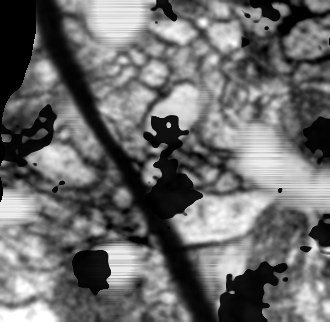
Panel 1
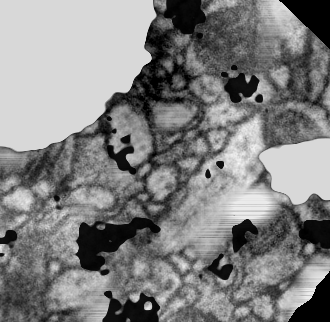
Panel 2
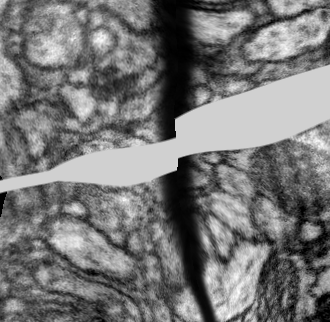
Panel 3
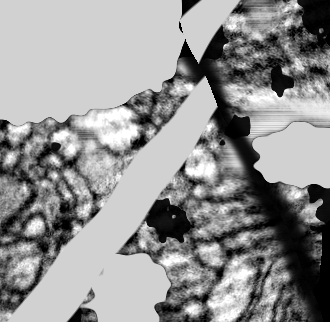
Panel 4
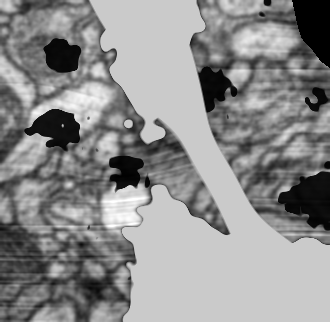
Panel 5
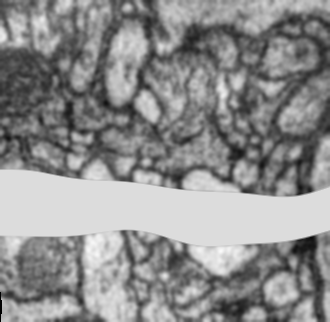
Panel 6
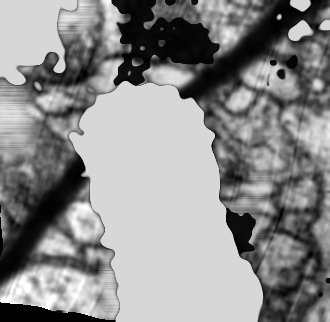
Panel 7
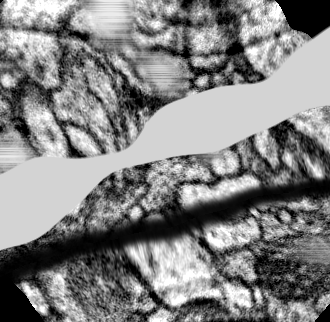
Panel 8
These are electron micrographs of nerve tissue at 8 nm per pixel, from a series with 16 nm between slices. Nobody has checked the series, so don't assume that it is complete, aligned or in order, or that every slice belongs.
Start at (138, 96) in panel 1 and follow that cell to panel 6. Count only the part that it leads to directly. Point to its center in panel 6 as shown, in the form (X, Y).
(207, 150)

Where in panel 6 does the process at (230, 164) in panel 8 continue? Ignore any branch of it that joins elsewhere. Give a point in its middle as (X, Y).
(246, 174)

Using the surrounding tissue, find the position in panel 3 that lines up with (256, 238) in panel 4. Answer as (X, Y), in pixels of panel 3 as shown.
(154, 288)

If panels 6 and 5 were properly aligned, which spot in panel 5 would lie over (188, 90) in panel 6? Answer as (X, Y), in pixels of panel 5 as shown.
(273, 104)

